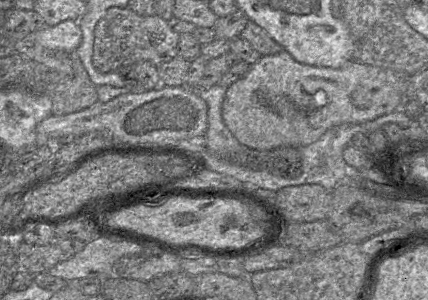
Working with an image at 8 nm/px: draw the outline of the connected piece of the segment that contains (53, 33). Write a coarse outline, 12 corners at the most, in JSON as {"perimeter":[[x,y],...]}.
{"perimeter":[[78,21],[31,33],[41,45],[74,53],[82,40]]}

